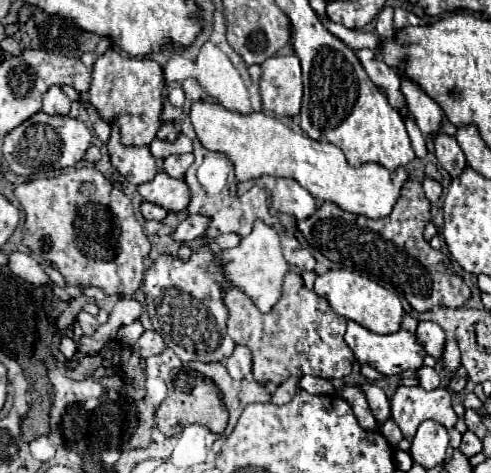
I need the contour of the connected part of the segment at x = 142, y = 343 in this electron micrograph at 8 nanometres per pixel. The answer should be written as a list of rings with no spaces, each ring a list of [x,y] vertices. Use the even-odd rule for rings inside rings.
[[[145,331],[139,341],[137,341],[137,351],[141,353],[143,359],[151,357],[151,355],[159,355],[163,349],[165,349],[165,343],[163,343],[163,337],[155,331]]]

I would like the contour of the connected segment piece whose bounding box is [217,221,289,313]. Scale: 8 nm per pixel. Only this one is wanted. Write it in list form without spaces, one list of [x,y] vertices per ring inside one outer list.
[[[255,221],[253,231],[247,237],[241,237],[237,247],[221,249],[217,253],[217,261],[219,261],[219,273],[223,275],[223,279],[231,287],[241,289],[261,313],[269,313],[275,301],[279,301],[283,275],[289,271],[289,265],[281,253],[281,241],[277,231],[265,225],[263,221]]]

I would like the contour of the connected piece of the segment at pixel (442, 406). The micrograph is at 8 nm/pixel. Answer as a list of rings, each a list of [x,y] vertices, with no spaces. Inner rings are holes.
[[[397,387],[395,395],[391,397],[391,411],[393,419],[399,425],[403,437],[411,441],[419,423],[425,419],[439,421],[447,429],[457,423],[457,415],[451,407],[451,395],[447,389],[433,389],[425,391],[423,387]]]

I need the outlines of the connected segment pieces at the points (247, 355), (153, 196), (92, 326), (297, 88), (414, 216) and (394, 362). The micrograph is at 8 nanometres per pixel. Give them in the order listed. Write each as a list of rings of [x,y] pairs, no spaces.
[[[237,345],[231,357],[225,359],[225,367],[233,379],[251,377],[251,351],[243,345]]]
[[[157,173],[153,181],[137,187],[139,195],[167,211],[185,211],[189,205],[189,189],[183,179],[173,179],[167,173]]]
[[[79,311],[79,315],[77,315],[77,321],[79,321],[79,325],[81,325],[81,329],[83,329],[83,333],[85,333],[87,337],[89,337],[89,335],[93,335],[93,333],[95,333],[95,329],[99,327],[97,319],[95,319],[93,315],[85,313],[85,311]]]
[[[295,55],[269,57],[263,65],[263,75],[259,81],[263,107],[275,115],[299,115],[303,83],[301,65]]]
[[[407,179],[401,197],[393,211],[383,219],[369,219],[363,215],[345,213],[335,203],[325,201],[311,217],[297,225],[299,233],[313,249],[319,249],[329,261],[337,261],[349,269],[349,265],[365,275],[373,275],[377,283],[389,281],[395,291],[403,291],[409,305],[419,311],[431,311],[433,307],[463,307],[471,291],[465,281],[453,271],[449,257],[429,247],[423,237],[425,225],[431,221],[431,201],[427,201],[421,183]]]
[[[349,321],[345,341],[351,347],[351,351],[355,353],[355,359],[359,363],[371,365],[371,367],[375,367],[379,373],[383,373],[387,377],[399,375],[405,369],[419,369],[423,365],[425,355],[427,355],[425,349],[415,341],[415,335],[405,331],[405,329],[399,329],[395,333],[387,333],[387,335],[379,335],[379,333],[373,333],[373,331],[365,329],[363,325],[359,325],[355,321]]]

